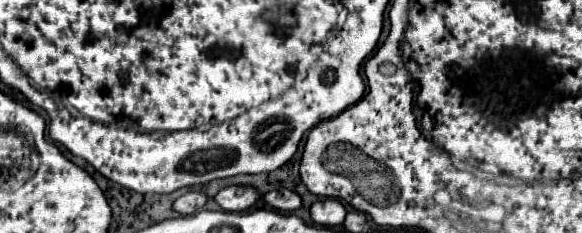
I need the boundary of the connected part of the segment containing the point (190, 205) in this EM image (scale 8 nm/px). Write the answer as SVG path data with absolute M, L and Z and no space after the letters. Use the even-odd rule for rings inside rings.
M187 192L185 196L181 196L181 198L177 198L173 202L173 210L183 214L183 216L187 216L187 214L195 214L197 210L201 210L205 202L207 202L207 198L203 194L199 194L199 192Z

